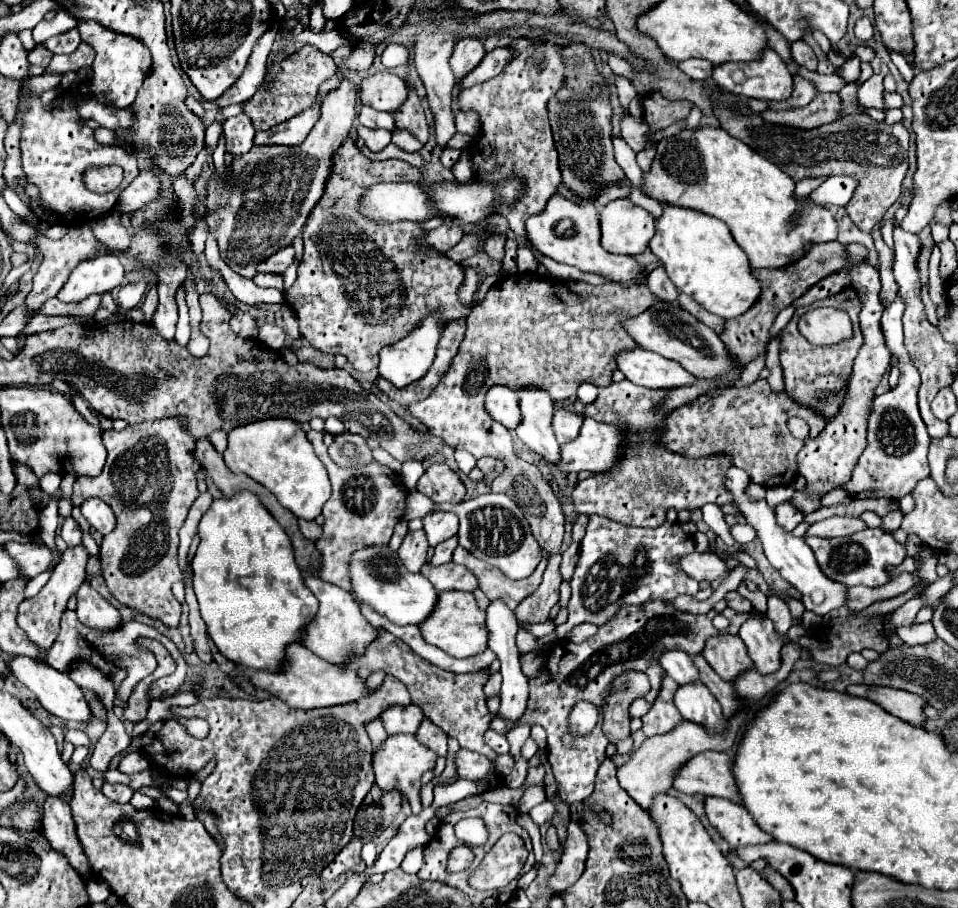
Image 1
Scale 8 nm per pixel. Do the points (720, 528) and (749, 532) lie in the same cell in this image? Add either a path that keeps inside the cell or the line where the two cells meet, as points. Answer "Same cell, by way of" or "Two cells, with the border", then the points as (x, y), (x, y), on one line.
Two cells, with the border (728, 526), (732, 538), (737, 543), (741, 544)

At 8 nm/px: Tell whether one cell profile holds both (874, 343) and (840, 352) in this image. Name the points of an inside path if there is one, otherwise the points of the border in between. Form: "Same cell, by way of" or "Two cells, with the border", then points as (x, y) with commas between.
Two cells, with the border (842, 407), (845, 397), (848, 395), (848, 382), (854, 360), (864, 343), (859, 321), (863, 302), (860, 300), (858, 291)

